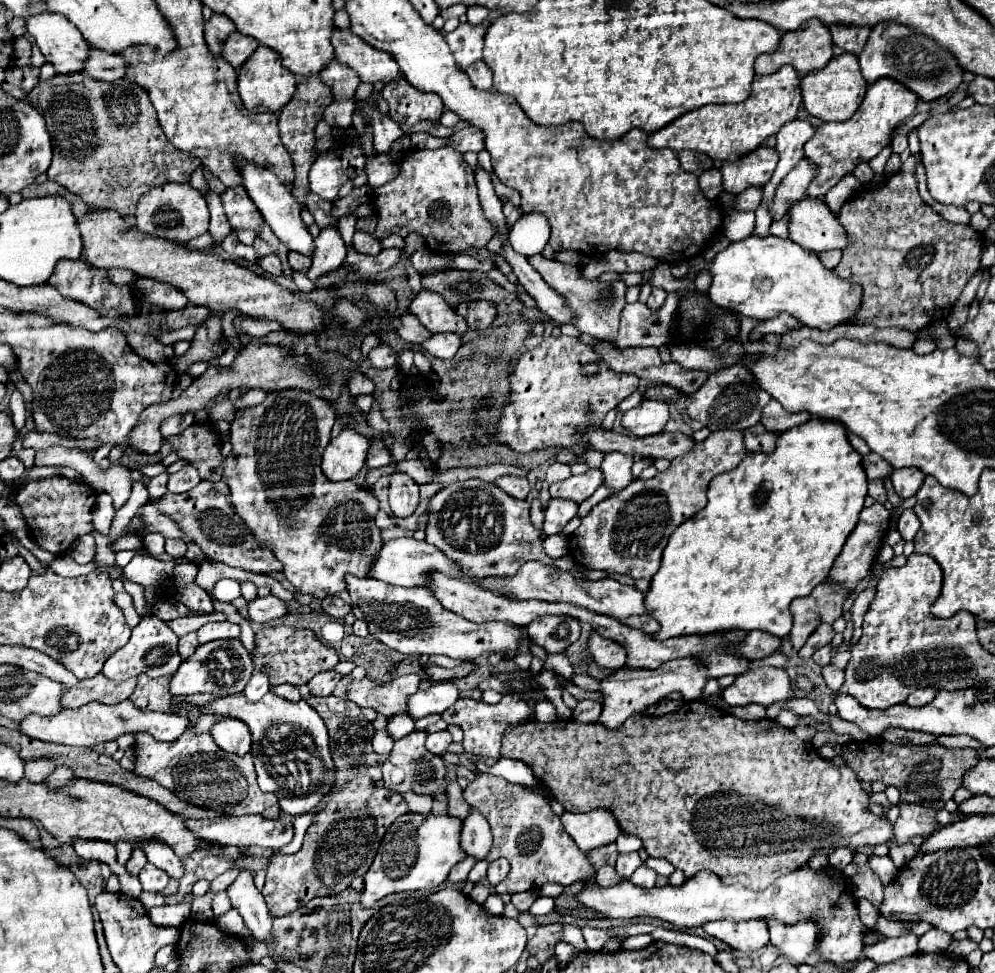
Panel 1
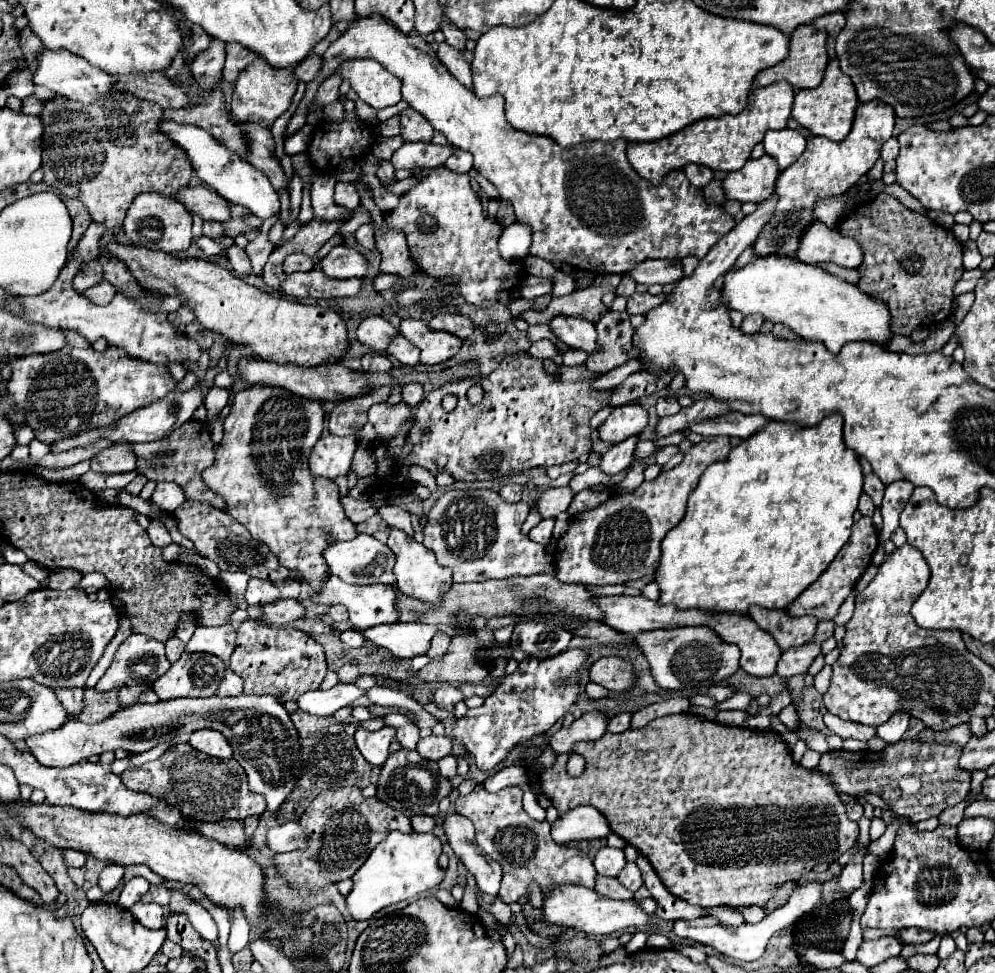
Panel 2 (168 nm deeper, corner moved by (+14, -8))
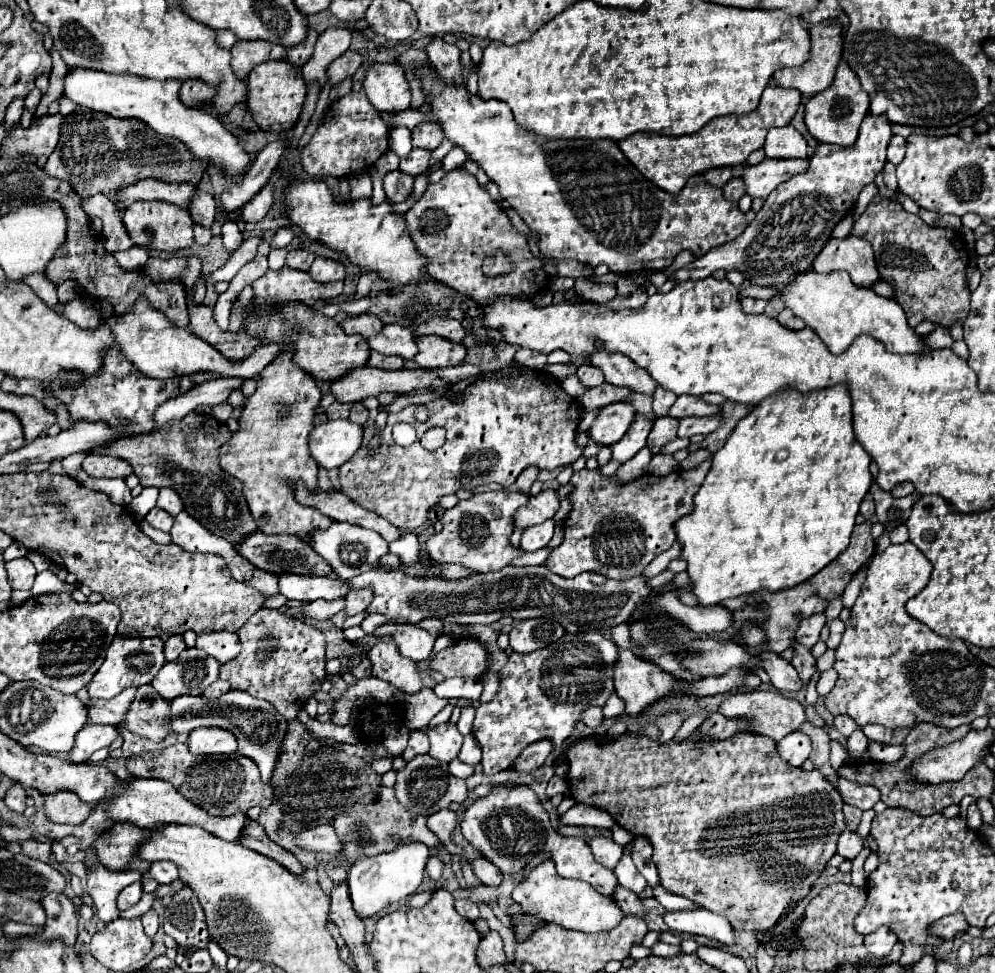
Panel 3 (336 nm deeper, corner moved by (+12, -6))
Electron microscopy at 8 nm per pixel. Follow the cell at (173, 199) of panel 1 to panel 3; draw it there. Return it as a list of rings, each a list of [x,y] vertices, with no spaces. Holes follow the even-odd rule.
[[[133,202],[125,212],[123,212],[123,224],[133,240],[135,246],[149,248],[149,250],[165,250],[165,252],[175,252],[181,248],[189,248],[193,244],[193,220],[191,214],[175,204],[169,202]]]

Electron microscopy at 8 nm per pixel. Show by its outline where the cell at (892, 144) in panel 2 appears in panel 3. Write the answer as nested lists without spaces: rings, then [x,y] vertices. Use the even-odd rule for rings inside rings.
[[[893,136],[889,146],[887,146],[887,160],[891,164],[897,164],[905,156],[905,138],[903,136]]]

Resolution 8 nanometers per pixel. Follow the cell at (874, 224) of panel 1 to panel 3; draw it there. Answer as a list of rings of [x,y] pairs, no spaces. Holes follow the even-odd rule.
[[[875,196],[873,202],[869,202],[867,210],[855,220],[851,234],[873,246],[879,276],[893,286],[895,300],[905,310],[911,328],[923,320],[949,328],[953,322],[967,318],[969,288],[965,268],[969,254],[963,234],[929,226],[917,214],[905,212],[901,204],[885,196]]]

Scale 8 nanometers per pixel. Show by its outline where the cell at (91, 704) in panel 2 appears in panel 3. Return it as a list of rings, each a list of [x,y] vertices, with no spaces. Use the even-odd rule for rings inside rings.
[[[147,684],[137,688],[137,696],[127,710],[127,720],[117,724],[117,728],[161,742],[171,734],[171,730],[167,730],[167,716],[169,702],[155,694],[153,686]]]

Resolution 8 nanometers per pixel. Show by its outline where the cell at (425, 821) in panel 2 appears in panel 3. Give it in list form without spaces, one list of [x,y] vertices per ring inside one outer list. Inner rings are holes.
[[[447,808],[447,810],[441,810],[441,812],[435,812],[433,816],[427,818],[427,826],[429,826],[435,834],[439,834],[439,838],[443,840],[449,853],[452,855],[461,855],[462,860],[465,860],[464,855],[462,855],[462,848],[455,845],[450,838],[455,824],[457,824],[457,814],[451,812],[449,808]]]

